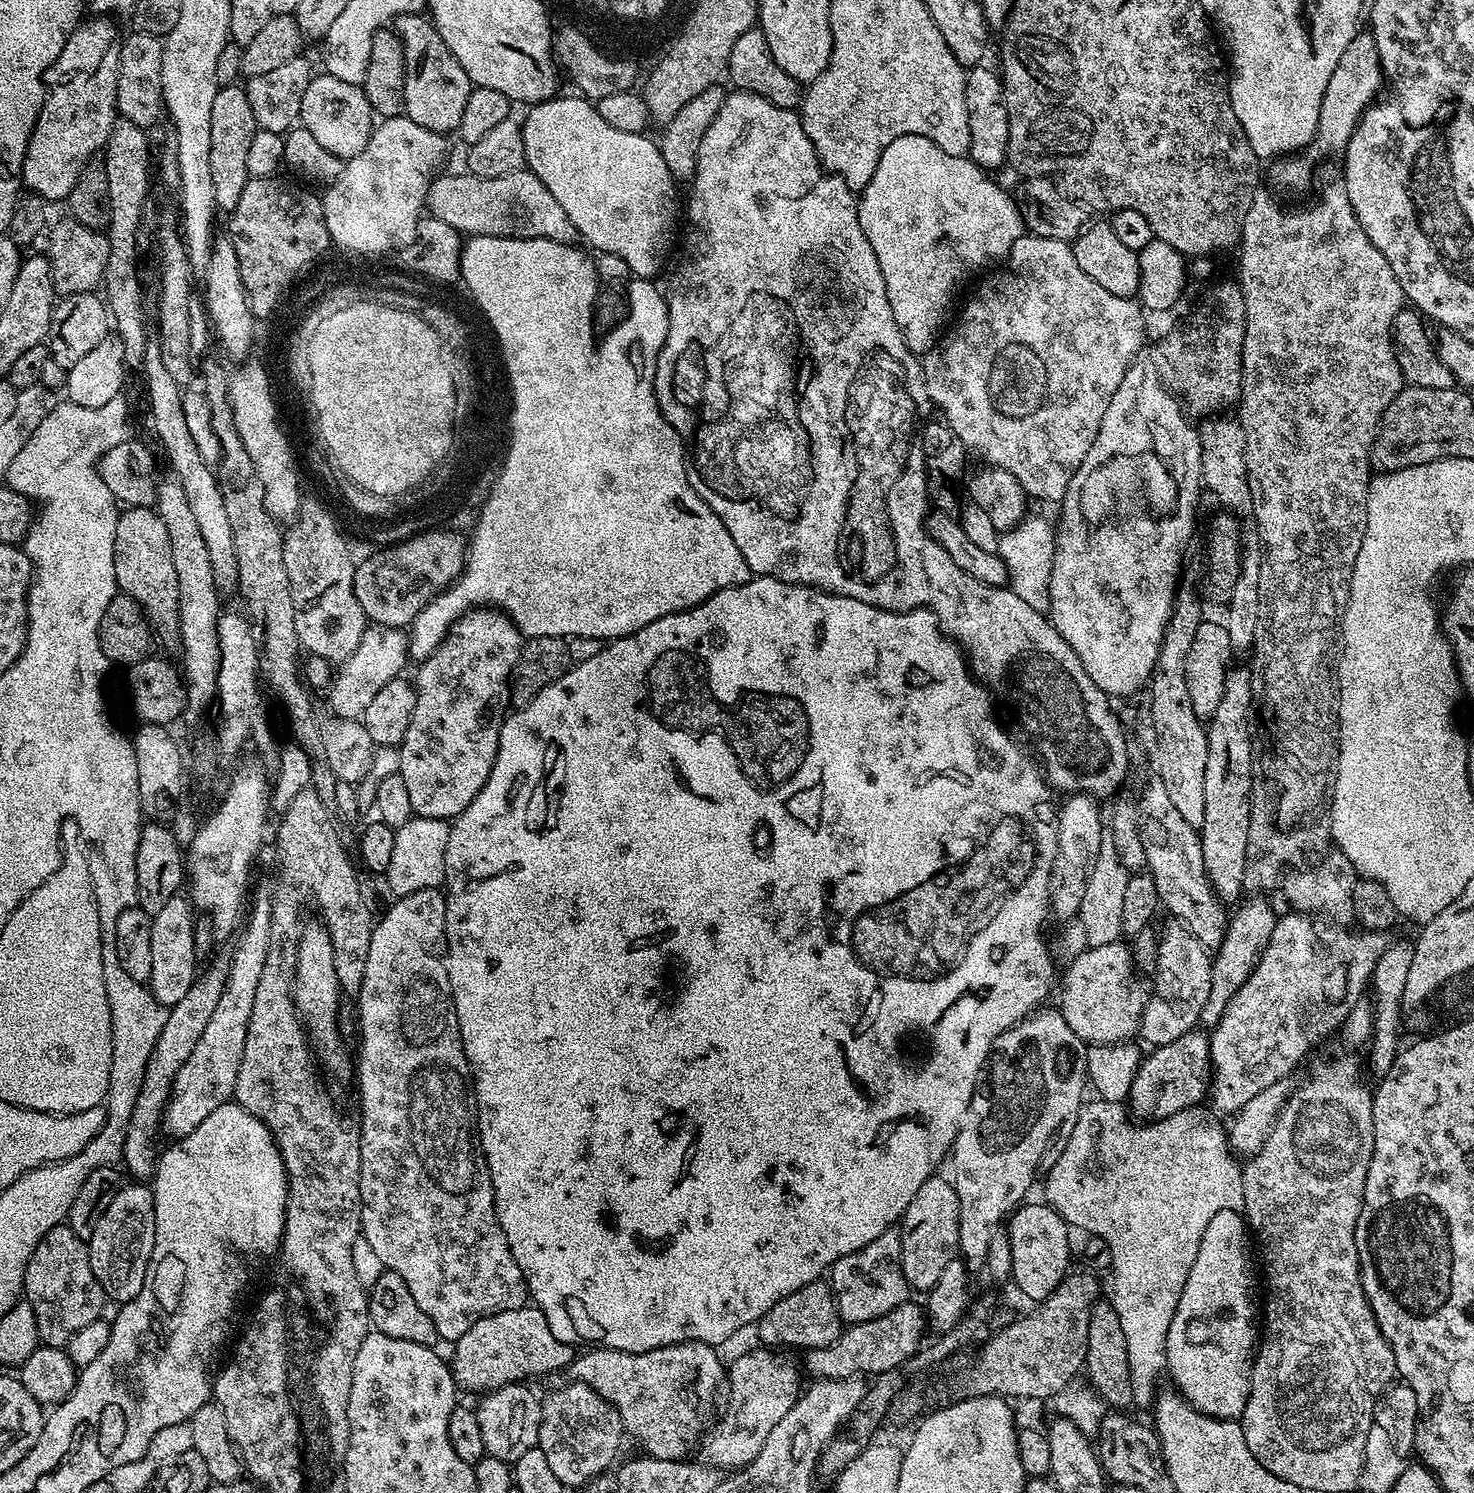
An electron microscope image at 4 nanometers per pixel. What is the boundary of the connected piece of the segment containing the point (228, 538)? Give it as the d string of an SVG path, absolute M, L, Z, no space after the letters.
M150 328L147 332L146 350L140 363L140 370L146 384L146 396L150 408L150 422L152 428L170 462L173 472L182 482L186 490L186 500L194 509L194 518L206 542L206 551L210 554L210 566L214 572L214 582L221 593L237 591L238 561L234 554L233 535L230 530L229 519L226 518L222 494L219 493L219 482L216 480L215 471L203 461L198 453L198 446L187 429L186 414L183 413L183 389L175 381L167 367L163 365L161 352L161 336L159 329Z

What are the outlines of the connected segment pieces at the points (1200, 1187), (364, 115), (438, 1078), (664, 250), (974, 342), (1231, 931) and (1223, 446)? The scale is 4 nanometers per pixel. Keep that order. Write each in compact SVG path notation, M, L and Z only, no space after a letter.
M1099 1098L1089 1099L1080 1109L1078 1122L1074 1122L1074 1130L1070 1130L1070 1138L1066 1142L1058 1162L1054 1162L1054 1166L1049 1168L1046 1173L1048 1181L1044 1184L1043 1199L1047 1204L1073 1229L1081 1228L1086 1232L1085 1234L1091 1234L1104 1240L1104 1246L1111 1260L1110 1274L1112 1274L1113 1296L1110 1296L1110 1303L1112 1309L1118 1314L1118 1322L1122 1322L1122 1334L1126 1334L1126 1350L1130 1354L1132 1399L1137 1405L1153 1403L1154 1389L1157 1387L1156 1379L1160 1375L1162 1377L1165 1375L1170 1322L1174 1322L1174 1314L1178 1310L1178 1298L1186 1286L1186 1277L1192 1272L1194 1258L1200 1256L1202 1234L1206 1234L1206 1226L1210 1226L1210 1218L1214 1218L1214 1214L1218 1214L1218 1210L1227 1208L1240 1210L1244 1207L1242 1168L1232 1148L1229 1147L1229 1133L1226 1131L1225 1125L1215 1124L1212 1120L1204 1120L1203 1114L1196 1111L1200 1110L1189 1106L1182 1112L1175 1112L1172 1116L1167 1116L1165 1120L1139 1124L1130 1119L1129 1109L1123 1103L1110 1104Z
M316 74L310 86L306 86L306 94L302 94L299 123L314 134L319 145L347 162L361 152L372 136L374 113L361 85L342 82L327 74Z
M440 888L414 890L414 894L393 899L388 913L375 921L372 929L370 950L366 954L366 970L362 974L362 986L358 993L360 999L360 1057L355 1057L356 1080L360 1083L360 1231L362 1239L370 1242L371 1248L382 1258L387 1271L398 1274L410 1290L414 1302L426 1313L426 1318L434 1322L434 1330L441 1341L454 1342L482 1318L498 1314L502 1310L518 1310L529 1303L528 1287L518 1262L506 1242L506 1234L496 1217L494 1186L490 1178L488 1163L484 1151L480 1148L478 1135L478 1109L476 1107L476 1089L472 1078L473 1065L466 1058L462 1046L458 1014L452 1005L452 987L448 981L448 965L442 953L446 948L444 931L446 930L445 893Z
M560 94L527 109L528 117L522 120L527 171L539 178L550 194L554 194L558 206L566 210L585 245L593 244L597 253L609 252L622 258L633 277L656 278L668 256L672 231L676 228L677 181L673 180L670 170L666 170L660 145L655 139L651 140L648 134L614 130L614 126L607 124L602 114L598 114L593 101L575 95Z
M1031 234L1022 235L1018 238L1018 242L1014 242L1002 267L996 271L988 274L993 276L983 277L985 280L977 286L976 293L969 298L968 305L961 310L956 325L952 329L949 327L943 339L936 347L931 348L927 356L923 357L922 367L928 399L932 404L936 403L940 407L951 435L958 437L965 448L973 453L981 452L988 459L985 461L993 468L1010 470L1010 474L1014 474L1014 478L1022 482L1029 497L1036 499L1037 496L1040 500L1060 502L1063 501L1066 490L1070 486L1070 478L1074 478L1078 466L1082 466L1082 458L1086 458L1086 450L1090 450L1094 438L1098 438L1100 419L1102 414L1106 414L1106 406L1110 406L1110 398L1114 398L1114 390L1118 390L1118 382L1122 382L1122 374L1126 374L1132 361L1141 355L1140 347L1144 344L1145 313L1135 299L1110 294L1110 290L1105 290L1103 286L1098 286L1098 282L1094 282L1094 278L1089 278L1079 268L1078 261L1074 259L1072 253L1072 245L1066 240L1042 238Z
M1261 895L1252 896L1254 897L1248 900L1246 898L1238 906L1241 907L1236 912L1234 910L1229 917L1227 932L1213 955L1209 997L1206 998L1206 1003L1202 1006L1202 1013L1199 1015L1200 1024L1203 1027L1213 1028L1221 1021L1230 998L1241 989L1246 978L1253 972L1257 958L1274 932L1278 919L1277 913L1274 914L1273 908L1266 899L1258 897Z
M1210 416L1203 419L1197 429L1202 458L1201 483L1218 500L1219 507L1234 513L1242 520L1249 519L1253 510L1249 478L1246 474L1245 431L1239 421L1227 416Z

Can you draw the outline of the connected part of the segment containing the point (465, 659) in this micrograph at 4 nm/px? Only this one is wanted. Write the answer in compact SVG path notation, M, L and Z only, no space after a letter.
M481 606L463 612L450 626L439 646L425 660L419 661L417 668L420 669L414 679L414 714L410 718L410 726L406 726L404 741L398 745L398 771L402 782L406 782L415 815L451 821L460 816L462 810L478 798L482 786L486 786L486 778L490 778L490 770L496 761L500 728L504 725L510 704L512 671L524 642L525 637L520 635L516 624L505 612L492 606Z

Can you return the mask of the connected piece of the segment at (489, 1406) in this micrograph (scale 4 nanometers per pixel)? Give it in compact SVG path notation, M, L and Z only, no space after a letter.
M527 1383L507 1384L493 1388L483 1397L481 1404L475 1405L478 1427L482 1430L485 1453L499 1460L514 1462L526 1454L526 1450L540 1443L540 1423L542 1422L542 1400L531 1392Z

